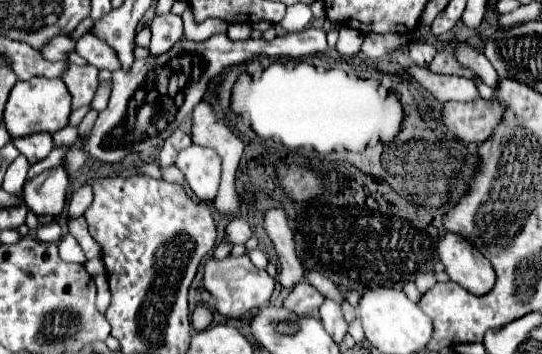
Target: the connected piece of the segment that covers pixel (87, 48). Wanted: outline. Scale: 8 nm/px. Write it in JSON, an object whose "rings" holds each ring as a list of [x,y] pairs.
{"rings":[[[86,33],[78,39],[76,43],[76,53],[80,57],[84,57],[90,65],[94,65],[96,69],[108,69],[108,71],[116,71],[120,67],[120,61],[114,53],[114,49],[102,41],[100,37]]]}

